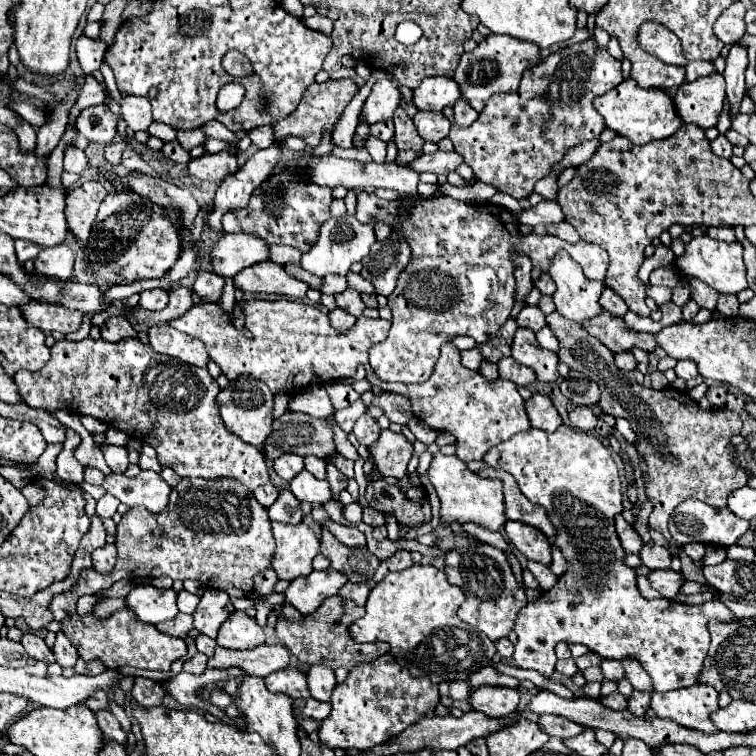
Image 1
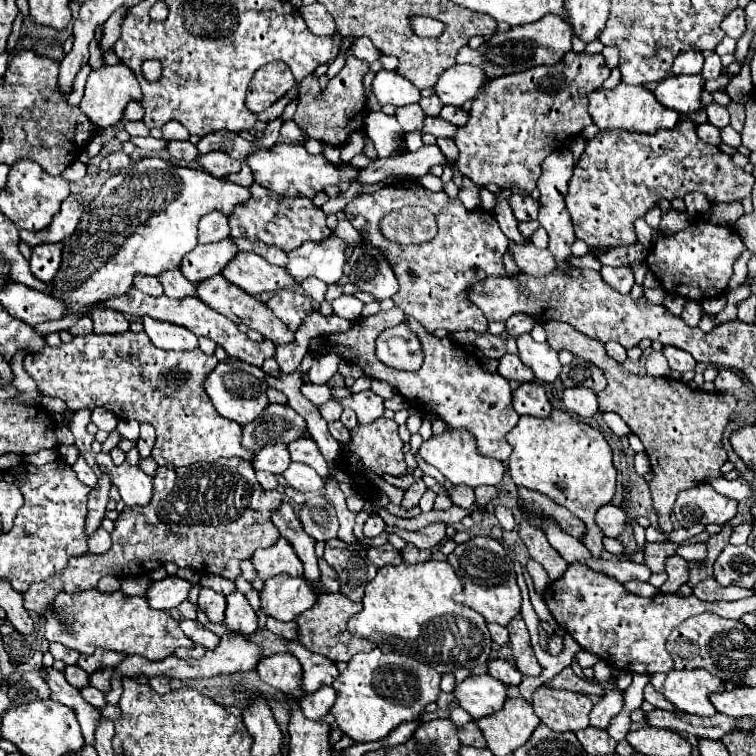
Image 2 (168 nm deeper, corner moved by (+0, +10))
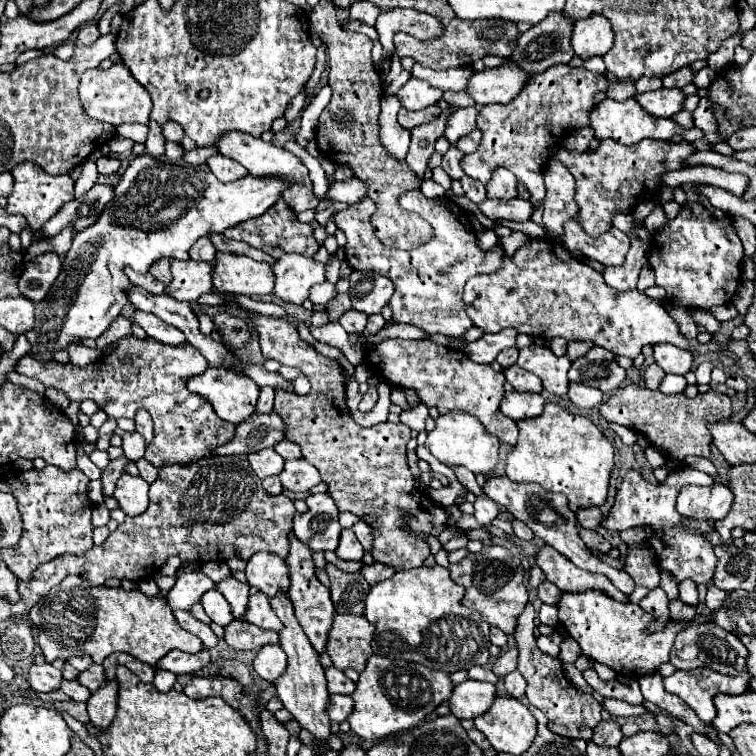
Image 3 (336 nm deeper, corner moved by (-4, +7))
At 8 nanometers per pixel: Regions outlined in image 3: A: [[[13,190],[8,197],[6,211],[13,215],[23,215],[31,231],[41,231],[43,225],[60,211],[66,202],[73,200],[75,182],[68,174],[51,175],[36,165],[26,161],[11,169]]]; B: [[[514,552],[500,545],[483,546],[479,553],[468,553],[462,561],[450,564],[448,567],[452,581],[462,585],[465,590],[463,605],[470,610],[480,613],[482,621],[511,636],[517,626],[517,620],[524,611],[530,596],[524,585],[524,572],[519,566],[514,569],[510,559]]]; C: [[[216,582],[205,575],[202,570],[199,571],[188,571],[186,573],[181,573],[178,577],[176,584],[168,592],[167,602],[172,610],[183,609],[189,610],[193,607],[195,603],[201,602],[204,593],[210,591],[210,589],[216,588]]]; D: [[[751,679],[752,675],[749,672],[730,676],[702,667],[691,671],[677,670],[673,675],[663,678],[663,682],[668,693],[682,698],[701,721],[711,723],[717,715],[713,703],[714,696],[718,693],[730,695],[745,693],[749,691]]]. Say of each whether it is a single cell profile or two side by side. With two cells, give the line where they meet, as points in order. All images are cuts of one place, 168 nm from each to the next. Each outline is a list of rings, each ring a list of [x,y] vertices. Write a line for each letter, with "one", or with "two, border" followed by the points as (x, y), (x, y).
A: one
B: one
C: one
D: one

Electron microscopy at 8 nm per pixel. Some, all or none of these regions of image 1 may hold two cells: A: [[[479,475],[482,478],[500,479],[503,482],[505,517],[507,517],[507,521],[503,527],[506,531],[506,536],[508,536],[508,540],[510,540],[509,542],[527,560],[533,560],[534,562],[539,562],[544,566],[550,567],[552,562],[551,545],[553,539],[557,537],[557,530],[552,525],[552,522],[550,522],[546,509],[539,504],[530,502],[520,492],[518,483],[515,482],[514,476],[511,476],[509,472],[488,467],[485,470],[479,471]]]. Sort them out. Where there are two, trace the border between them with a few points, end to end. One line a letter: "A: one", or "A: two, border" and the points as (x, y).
A: two, border (507, 520), (512, 519), (532, 525), (551, 542)

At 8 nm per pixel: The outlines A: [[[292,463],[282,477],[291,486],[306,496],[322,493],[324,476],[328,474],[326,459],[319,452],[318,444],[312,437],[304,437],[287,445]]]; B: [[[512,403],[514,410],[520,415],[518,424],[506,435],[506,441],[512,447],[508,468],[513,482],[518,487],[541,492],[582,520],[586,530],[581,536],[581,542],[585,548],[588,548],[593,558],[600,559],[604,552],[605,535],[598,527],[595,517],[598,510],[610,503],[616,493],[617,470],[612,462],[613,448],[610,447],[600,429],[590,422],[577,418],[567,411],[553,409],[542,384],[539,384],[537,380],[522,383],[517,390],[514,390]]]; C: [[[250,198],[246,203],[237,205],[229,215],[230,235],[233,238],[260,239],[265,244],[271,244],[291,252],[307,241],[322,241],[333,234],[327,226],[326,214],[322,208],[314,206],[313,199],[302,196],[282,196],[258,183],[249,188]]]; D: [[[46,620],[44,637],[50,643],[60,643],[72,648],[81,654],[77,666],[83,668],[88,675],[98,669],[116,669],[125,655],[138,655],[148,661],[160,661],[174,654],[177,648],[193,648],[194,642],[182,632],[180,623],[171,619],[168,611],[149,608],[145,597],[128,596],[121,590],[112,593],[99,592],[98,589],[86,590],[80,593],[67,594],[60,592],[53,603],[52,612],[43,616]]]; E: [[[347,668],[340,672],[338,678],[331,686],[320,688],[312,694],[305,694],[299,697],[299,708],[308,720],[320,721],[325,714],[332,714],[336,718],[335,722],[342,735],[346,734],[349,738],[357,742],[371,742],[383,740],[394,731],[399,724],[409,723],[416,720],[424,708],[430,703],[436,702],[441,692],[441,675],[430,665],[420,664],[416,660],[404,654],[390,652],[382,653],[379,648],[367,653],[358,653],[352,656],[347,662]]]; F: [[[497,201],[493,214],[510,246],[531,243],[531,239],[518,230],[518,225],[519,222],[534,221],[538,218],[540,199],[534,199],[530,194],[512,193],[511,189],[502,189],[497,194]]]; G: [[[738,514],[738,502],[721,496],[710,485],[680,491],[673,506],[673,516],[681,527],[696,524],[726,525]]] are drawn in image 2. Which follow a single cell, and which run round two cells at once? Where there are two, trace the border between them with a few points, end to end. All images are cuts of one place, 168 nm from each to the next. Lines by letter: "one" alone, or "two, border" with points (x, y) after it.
A: two, border (293, 462), (301, 461), (310, 465), (323, 477)
B: two, border (553, 409), (546, 417), (529, 414), (520, 415)
C: one
D: two, border (81, 655), (83, 653), (90, 654), (96, 648), (119, 651), (124, 655)
E: two, border (330, 686), (336, 692), (336, 697), (329, 712)
F: two, border (513, 193), (507, 199), (508, 205), (514, 217), (519, 221)
G: one

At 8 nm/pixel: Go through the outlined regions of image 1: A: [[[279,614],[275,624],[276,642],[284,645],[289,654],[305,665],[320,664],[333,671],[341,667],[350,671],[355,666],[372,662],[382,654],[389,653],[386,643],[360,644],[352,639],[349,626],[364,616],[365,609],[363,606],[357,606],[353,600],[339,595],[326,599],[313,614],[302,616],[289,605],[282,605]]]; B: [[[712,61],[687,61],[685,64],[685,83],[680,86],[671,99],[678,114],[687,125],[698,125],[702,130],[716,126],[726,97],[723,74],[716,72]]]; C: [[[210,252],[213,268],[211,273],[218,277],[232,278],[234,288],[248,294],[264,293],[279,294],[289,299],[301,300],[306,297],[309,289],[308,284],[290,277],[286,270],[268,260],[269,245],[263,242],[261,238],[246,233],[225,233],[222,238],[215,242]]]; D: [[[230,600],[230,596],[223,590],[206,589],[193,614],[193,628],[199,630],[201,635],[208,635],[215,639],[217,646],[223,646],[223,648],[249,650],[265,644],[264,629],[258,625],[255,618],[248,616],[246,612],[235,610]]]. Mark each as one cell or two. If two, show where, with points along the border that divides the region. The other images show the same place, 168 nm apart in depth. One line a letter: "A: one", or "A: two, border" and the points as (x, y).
A: one
B: two, border (715, 72), (697, 77), (693, 81), (685, 82)
C: two, border (267, 260), (248, 265), (231, 277)
D: two, border (235, 611), (219, 626), (215, 639)

